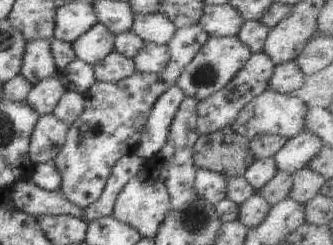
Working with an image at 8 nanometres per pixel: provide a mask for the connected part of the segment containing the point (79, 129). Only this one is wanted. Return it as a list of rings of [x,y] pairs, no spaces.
[[[200,23],[177,30],[167,45],[170,61],[160,73],[139,73],[116,83],[94,82],[84,96],[82,113],[70,124],[65,144],[52,160],[61,175],[62,195],[77,208],[92,207],[107,186],[110,172],[122,156],[134,153],[140,142],[139,133],[158,98],[173,85],[190,61],[211,38]]]

